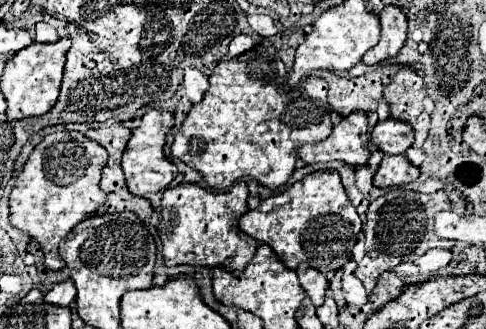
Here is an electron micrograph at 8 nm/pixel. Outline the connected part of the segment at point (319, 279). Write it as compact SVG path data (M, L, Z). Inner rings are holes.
M298 266L296 270L302 288L306 290L306 294L310 296L310 300L314 302L314 306L320 306L320 302L324 302L326 290L328 290L328 280L320 270L308 268L308 266Z

